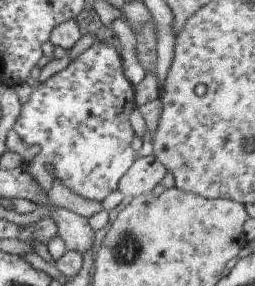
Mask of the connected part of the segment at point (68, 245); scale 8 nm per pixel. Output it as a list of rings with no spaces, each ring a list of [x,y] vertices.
[[[52,207],[48,217],[54,219],[57,235],[63,241],[65,251],[78,251],[84,255],[92,249],[94,233],[86,218],[62,207]]]

